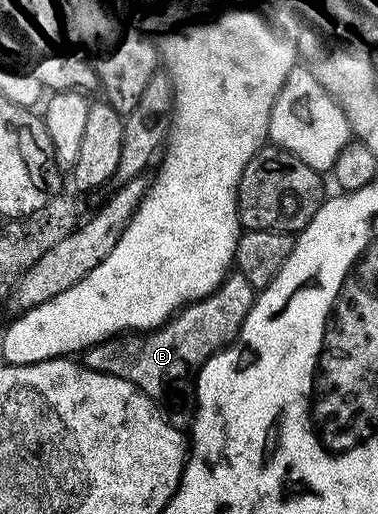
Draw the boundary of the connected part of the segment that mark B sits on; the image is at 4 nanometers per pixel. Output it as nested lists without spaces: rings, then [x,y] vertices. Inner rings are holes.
[[[230,273],[213,293],[181,307],[156,330],[126,332],[89,347],[84,351],[83,365],[135,384],[135,388],[164,407],[172,426],[188,427],[195,409],[197,371],[211,355],[225,349],[236,339],[254,301],[253,286],[247,284],[242,274]]]

